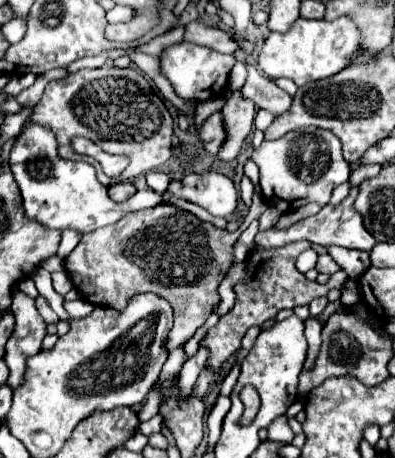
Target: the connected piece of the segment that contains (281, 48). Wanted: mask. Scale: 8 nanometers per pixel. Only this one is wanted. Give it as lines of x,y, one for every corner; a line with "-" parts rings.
298,18
288,32
270,32
266,38
258,64
268,78
290,78
296,86
304,86
314,80
328,78
350,64
348,56
358,48
358,28
348,18
326,20
304,20

